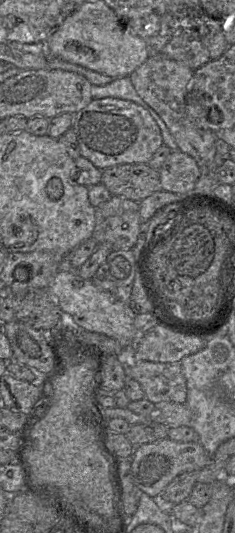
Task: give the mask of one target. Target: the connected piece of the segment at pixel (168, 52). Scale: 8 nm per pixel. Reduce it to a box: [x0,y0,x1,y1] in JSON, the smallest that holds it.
[160,28,211,70]

